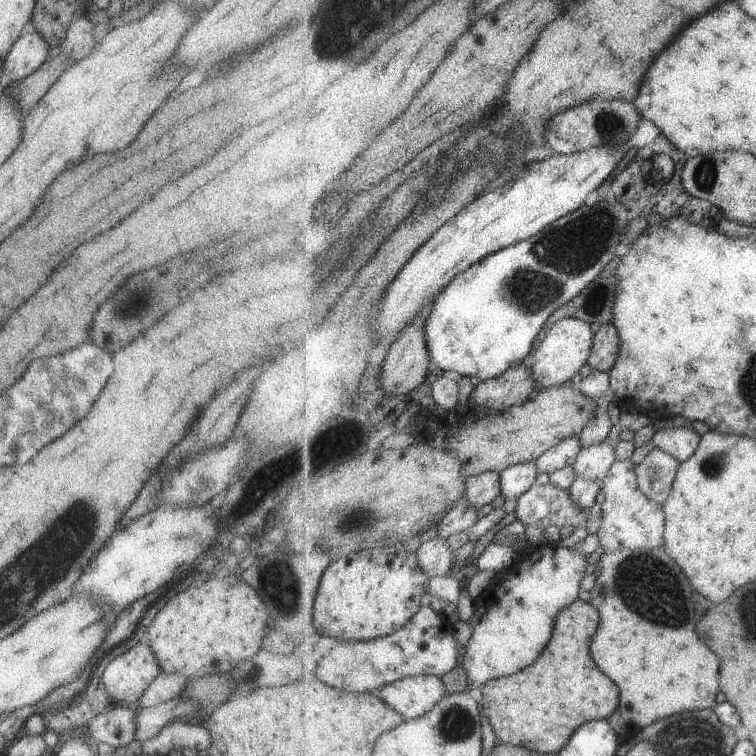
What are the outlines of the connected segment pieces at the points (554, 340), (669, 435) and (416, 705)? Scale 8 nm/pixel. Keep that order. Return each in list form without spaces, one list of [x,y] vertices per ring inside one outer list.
[[[575,317],[557,322],[540,342],[537,352],[534,352],[532,375],[537,381],[537,386],[542,389],[568,384],[569,380],[588,362],[597,330],[598,326]]]
[[[690,425],[662,428],[655,433],[652,442],[680,463],[689,460],[699,448],[702,436]]]
[[[437,675],[407,677],[378,692],[379,698],[393,705],[406,720],[425,716],[448,694],[446,682]]]

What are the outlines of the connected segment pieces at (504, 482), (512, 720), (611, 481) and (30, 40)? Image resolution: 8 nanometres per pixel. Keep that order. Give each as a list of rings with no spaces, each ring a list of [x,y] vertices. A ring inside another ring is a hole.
[[[536,461],[517,463],[500,472],[501,492],[505,500],[517,501],[530,488],[533,488],[539,476]]]
[[[577,599],[560,612],[552,642],[540,659],[515,675],[490,680],[478,694],[483,714],[488,718],[496,740],[516,747],[525,747],[535,755],[561,752],[573,733],[585,723],[608,719],[620,706],[620,688],[597,666],[592,655],[592,640],[600,630],[600,610],[592,603]]]
[[[632,459],[616,460],[603,480],[606,499],[602,505],[604,510],[603,522],[597,536],[604,553],[620,551],[621,549],[652,551],[665,544],[665,506],[651,500],[640,489],[635,468],[636,464]]]
[[[31,27],[25,29],[1,60],[4,80],[12,83],[30,75],[48,58],[48,48],[37,31]]]

